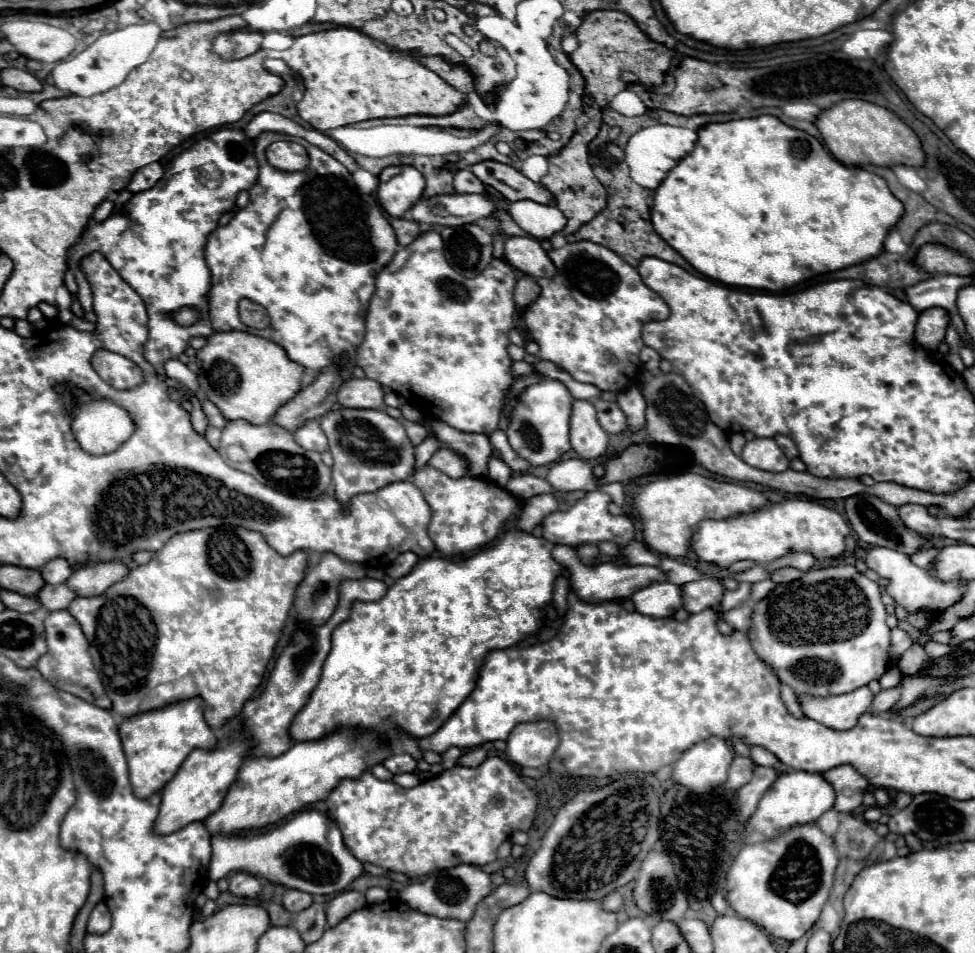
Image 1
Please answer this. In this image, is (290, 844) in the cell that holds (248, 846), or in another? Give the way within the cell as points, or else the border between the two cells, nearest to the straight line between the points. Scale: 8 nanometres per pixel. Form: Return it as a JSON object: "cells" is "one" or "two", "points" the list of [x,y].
{"cells":"one","points":[[269,848]]}

